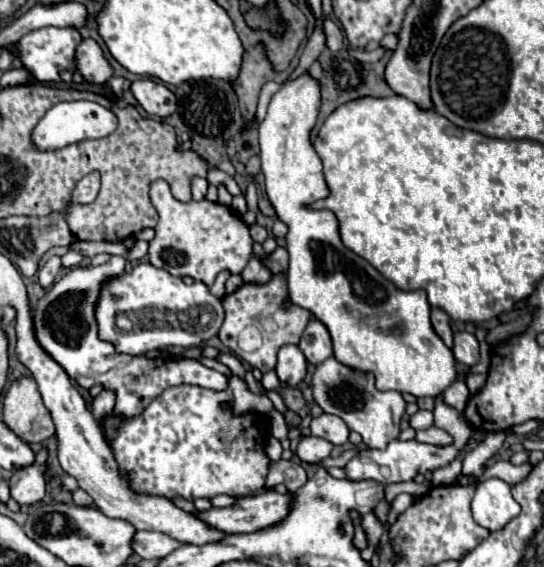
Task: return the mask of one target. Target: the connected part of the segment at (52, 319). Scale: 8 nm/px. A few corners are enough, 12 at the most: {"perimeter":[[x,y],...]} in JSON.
{"perimeter":[[126,259],[68,271],[34,307],[36,337],[80,387],[138,417],[174,385],[228,391],[198,359],[98,341],[94,305]]}

